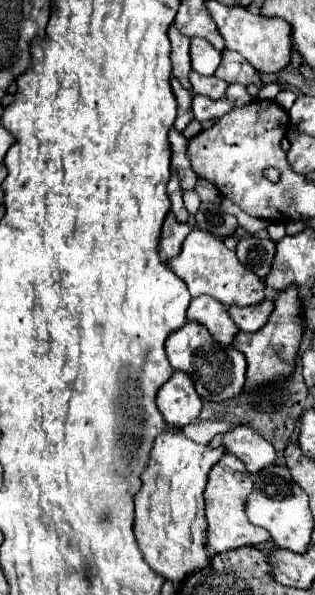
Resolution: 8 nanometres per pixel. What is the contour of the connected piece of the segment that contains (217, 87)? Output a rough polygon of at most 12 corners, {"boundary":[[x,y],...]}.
{"boundary":[[190,72],[192,94],[222,98],[228,84],[216,76]]}

